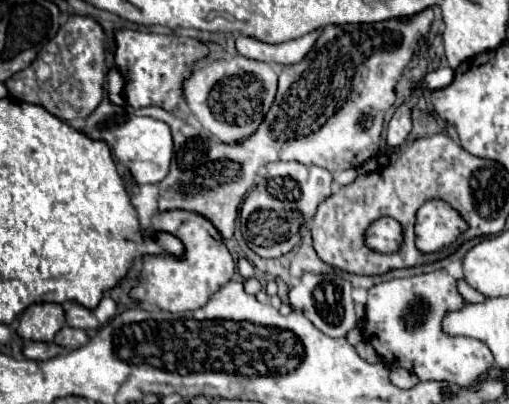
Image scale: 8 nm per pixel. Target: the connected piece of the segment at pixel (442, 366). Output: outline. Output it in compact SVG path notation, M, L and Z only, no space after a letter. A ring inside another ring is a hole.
M446 269L408 279L392 279L368 291L362 331L388 367L404 367L420 379L440 379L470 387L492 369L492 353L478 339L444 335L440 327L442 317L462 305L464 299Z

